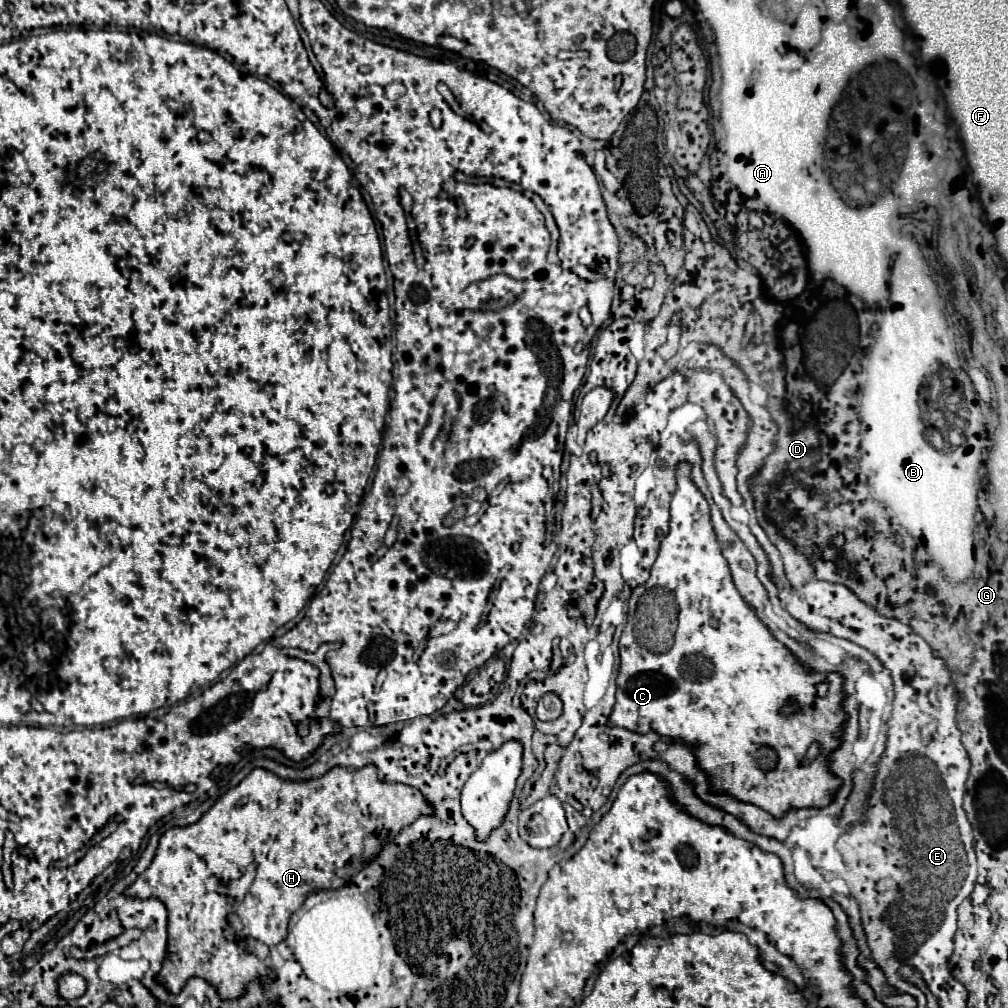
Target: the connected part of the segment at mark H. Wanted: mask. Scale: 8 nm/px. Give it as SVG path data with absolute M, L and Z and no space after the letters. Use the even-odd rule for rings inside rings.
M374 764L352 770L334 766L322 778L312 780L280 780L266 768L254 768L238 786L222 794L198 822L188 826L174 826L164 832L152 864L136 878L130 888L124 890L126 896L140 900L158 898L168 908L168 960L164 960L162 964L160 982L166 986L166 990L178 994L186 986L188 978L200 976L216 988L222 1000L238 1000L240 996L244 996L246 986L252 980L268 976L268 972L272 972L270 960L260 960L256 954L250 954L242 946L242 940L246 936L272 944L284 942L290 916L304 904L304 900L312 892L336 890L344 886L344 876L340 876L338 870L360 858L364 850L364 838L368 834L376 834L382 842L392 840L392 836L412 824L412 820L418 820L420 816L432 816L432 812L432 804L424 800L418 788L406 784L388 784L380 780ZM250 864L256 864L256 878L238 908L242 930L234 934L234 942L228 942L222 936L222 930L226 928L230 898L208 894L206 880L210 876L216 876L218 880L240 878Z

